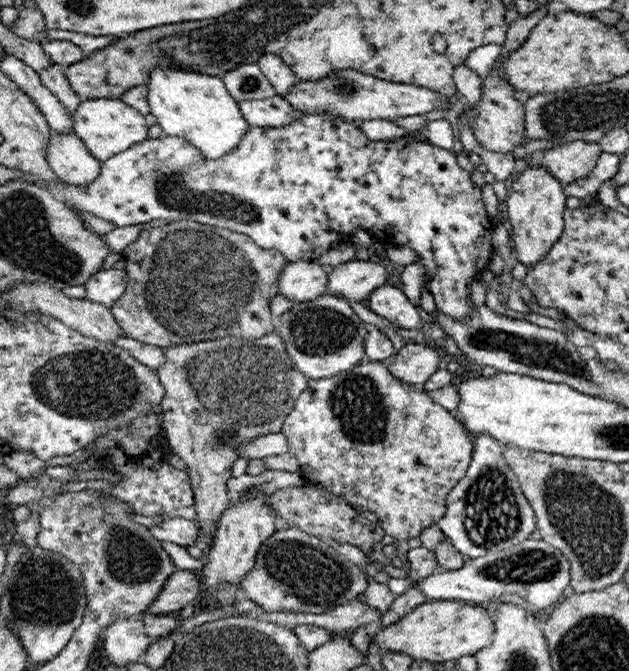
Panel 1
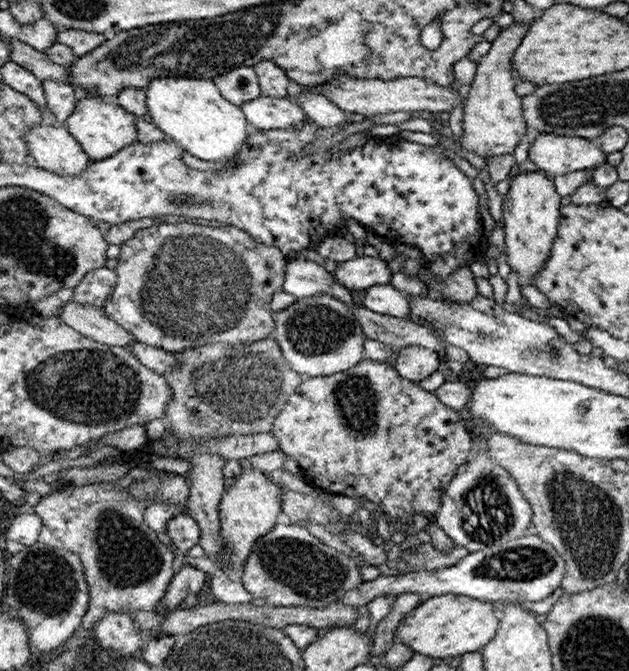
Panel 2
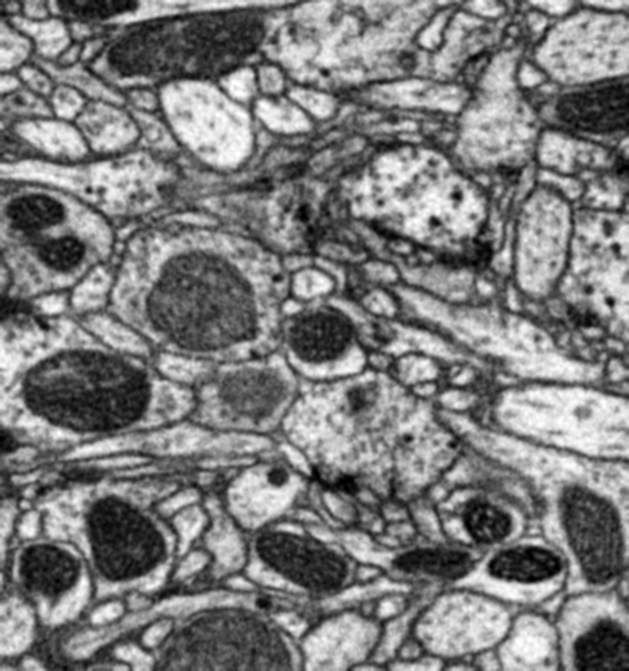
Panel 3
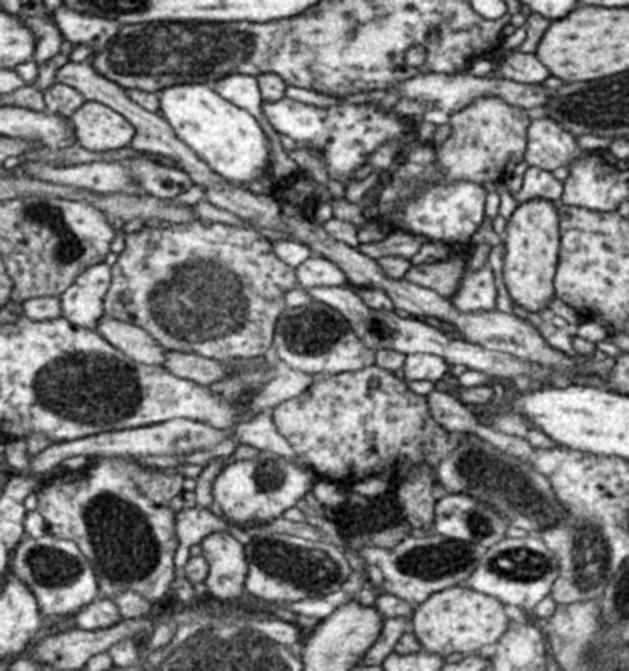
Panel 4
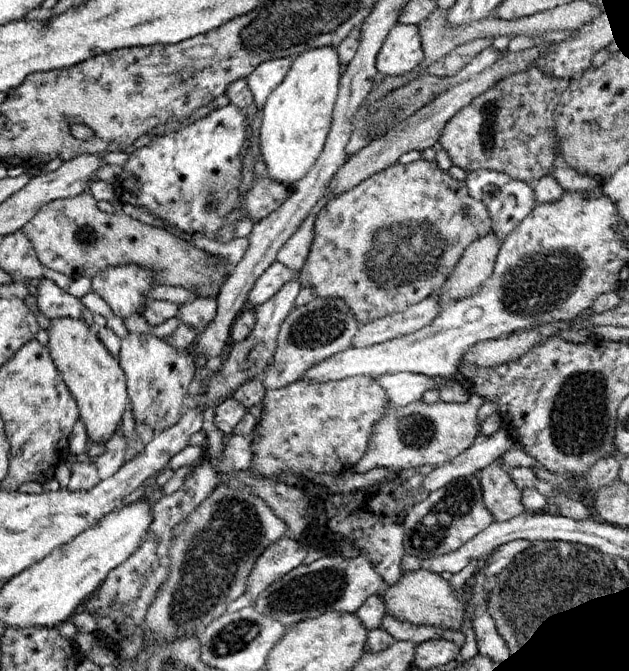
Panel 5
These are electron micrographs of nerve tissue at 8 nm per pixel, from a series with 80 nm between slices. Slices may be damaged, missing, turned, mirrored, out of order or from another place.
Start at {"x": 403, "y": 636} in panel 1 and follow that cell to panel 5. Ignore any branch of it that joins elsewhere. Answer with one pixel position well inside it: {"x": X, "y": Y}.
{"x": 318, "y": 650}

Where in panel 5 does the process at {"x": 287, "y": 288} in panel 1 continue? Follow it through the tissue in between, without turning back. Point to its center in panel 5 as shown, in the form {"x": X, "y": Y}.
{"x": 273, "y": 278}

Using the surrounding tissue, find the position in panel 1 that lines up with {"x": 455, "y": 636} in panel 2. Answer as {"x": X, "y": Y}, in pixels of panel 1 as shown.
{"x": 455, "y": 638}

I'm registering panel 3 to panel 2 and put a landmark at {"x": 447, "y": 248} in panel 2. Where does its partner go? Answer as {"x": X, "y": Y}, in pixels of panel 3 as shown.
{"x": 452, "y": 250}

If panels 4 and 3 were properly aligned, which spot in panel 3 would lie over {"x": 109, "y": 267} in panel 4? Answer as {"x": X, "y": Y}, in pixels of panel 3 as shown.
{"x": 111, "y": 267}

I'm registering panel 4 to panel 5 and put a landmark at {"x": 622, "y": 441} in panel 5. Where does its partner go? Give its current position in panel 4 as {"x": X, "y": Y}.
{"x": 93, "y": 578}

